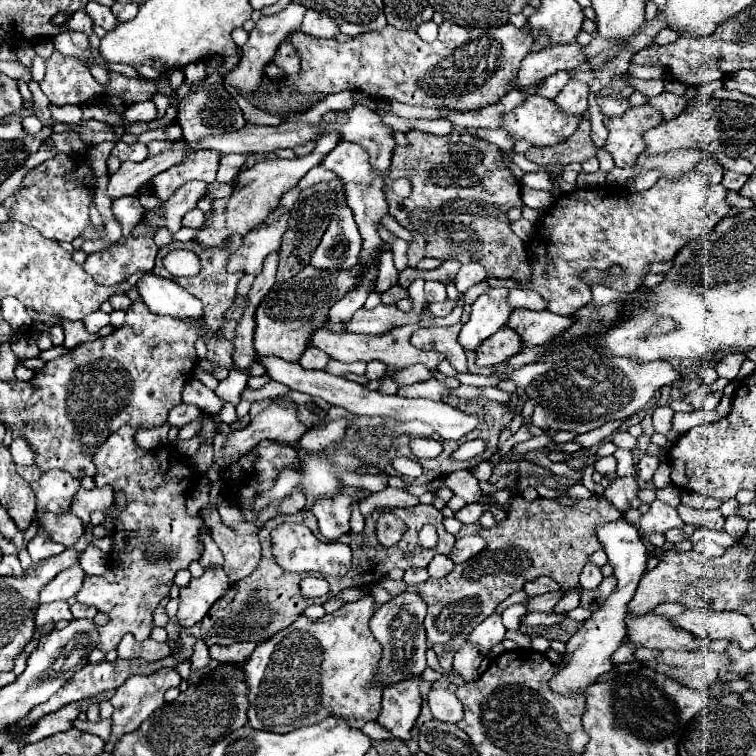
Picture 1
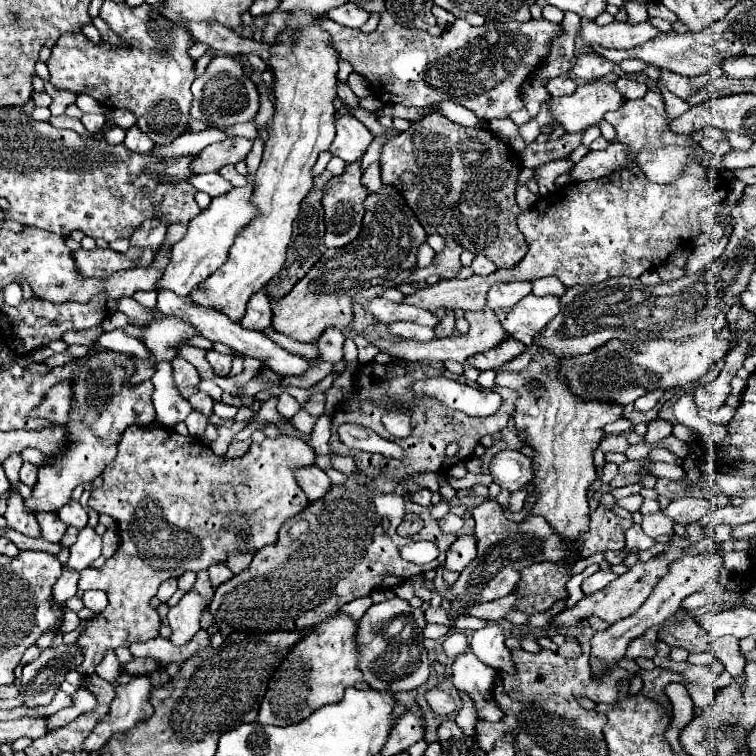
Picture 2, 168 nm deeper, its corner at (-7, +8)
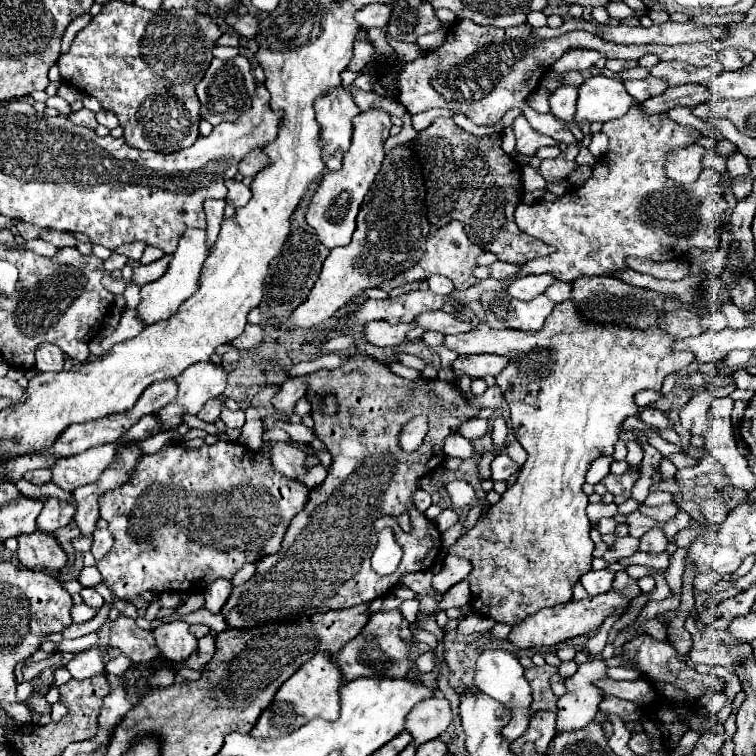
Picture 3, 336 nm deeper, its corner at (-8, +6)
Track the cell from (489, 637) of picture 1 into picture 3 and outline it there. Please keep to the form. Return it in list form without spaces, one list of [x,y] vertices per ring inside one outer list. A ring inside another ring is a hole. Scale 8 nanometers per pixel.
[[[484,649],[476,661],[476,685],[490,697],[502,701],[512,709],[512,721],[502,729],[506,741],[516,741],[522,737],[530,723],[530,685],[524,677],[524,667],[506,649]]]

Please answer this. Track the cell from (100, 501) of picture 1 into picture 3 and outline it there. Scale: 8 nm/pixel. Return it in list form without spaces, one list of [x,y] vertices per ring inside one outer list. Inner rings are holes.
[[[70,521],[66,527],[58,529],[58,533],[54,533],[54,537],[56,537],[58,543],[62,545],[62,549],[66,549],[66,553],[74,553],[72,545],[70,545],[70,539],[74,539],[74,537],[78,537],[78,535],[80,535],[80,529],[78,529],[76,521]]]

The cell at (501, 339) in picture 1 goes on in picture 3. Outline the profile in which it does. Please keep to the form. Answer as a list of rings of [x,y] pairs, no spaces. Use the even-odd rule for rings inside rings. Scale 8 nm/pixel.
[[[466,355],[454,361],[456,373],[466,373],[468,377],[484,377],[498,375],[508,365],[508,357],[504,355]]]

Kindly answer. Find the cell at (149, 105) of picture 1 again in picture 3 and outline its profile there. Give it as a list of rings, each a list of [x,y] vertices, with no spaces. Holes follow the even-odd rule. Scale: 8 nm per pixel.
[[[100,109],[100,111],[96,113],[96,119],[98,119],[100,125],[104,125],[104,127],[108,127],[108,129],[114,129],[114,127],[120,125],[118,117],[116,117],[112,111],[106,111],[106,109]]]

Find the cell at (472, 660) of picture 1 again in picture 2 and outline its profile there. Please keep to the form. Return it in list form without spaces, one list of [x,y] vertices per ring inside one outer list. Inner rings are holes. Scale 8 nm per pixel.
[[[471,651],[459,655],[453,663],[453,687],[465,693],[483,721],[501,721],[501,709],[493,701],[493,683],[497,671],[481,663]]]

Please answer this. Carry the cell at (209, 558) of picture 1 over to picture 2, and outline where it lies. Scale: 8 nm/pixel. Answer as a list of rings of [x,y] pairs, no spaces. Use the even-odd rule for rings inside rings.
[[[217,563],[215,567],[209,569],[209,579],[211,579],[211,585],[213,587],[219,587],[221,583],[233,579],[233,571],[225,563]]]

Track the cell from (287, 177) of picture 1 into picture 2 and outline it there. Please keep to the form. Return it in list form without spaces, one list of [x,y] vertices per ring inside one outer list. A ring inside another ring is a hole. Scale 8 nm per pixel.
[[[247,177],[245,187],[231,189],[227,195],[215,197],[207,209],[203,209],[197,217],[189,221],[185,237],[173,245],[169,265],[165,267],[163,277],[159,279],[155,291],[167,289],[173,291],[175,295],[189,295],[193,287],[203,283],[227,261],[227,253],[235,241],[235,235],[257,215],[257,209],[251,205],[251,193],[253,193],[253,177]]]

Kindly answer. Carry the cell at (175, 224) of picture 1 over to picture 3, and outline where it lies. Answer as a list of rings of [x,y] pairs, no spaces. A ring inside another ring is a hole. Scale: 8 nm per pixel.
[[[134,241],[134,243],[128,243],[128,245],[118,247],[116,251],[118,251],[118,253],[122,253],[122,255],[126,255],[128,259],[136,259],[136,261],[138,261],[138,259],[142,257],[144,247],[146,247],[146,243],[144,243],[144,241]]]

